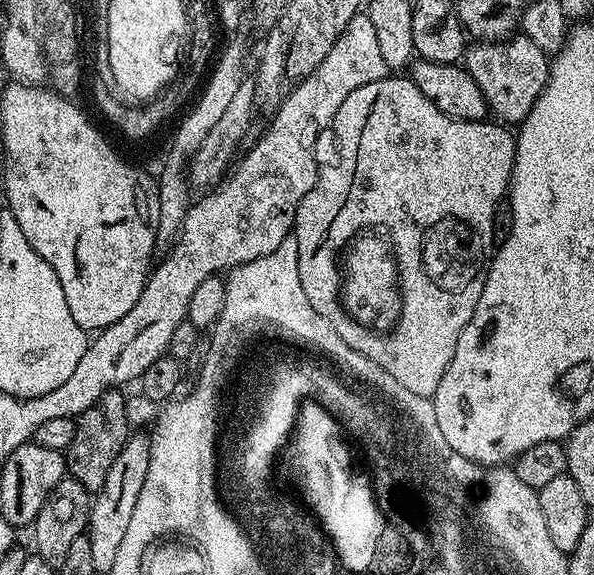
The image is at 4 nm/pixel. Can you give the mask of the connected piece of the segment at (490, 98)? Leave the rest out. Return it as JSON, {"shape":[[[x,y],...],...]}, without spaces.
{"shape":[[[515,34],[506,42],[475,42],[466,49],[465,67],[467,72],[481,86],[481,94],[485,94],[485,102],[492,113],[496,112],[498,119],[507,126],[518,126],[524,118],[533,110],[533,102],[541,94],[541,90],[547,81],[549,71],[549,56],[537,46],[529,37],[522,34]]]}

